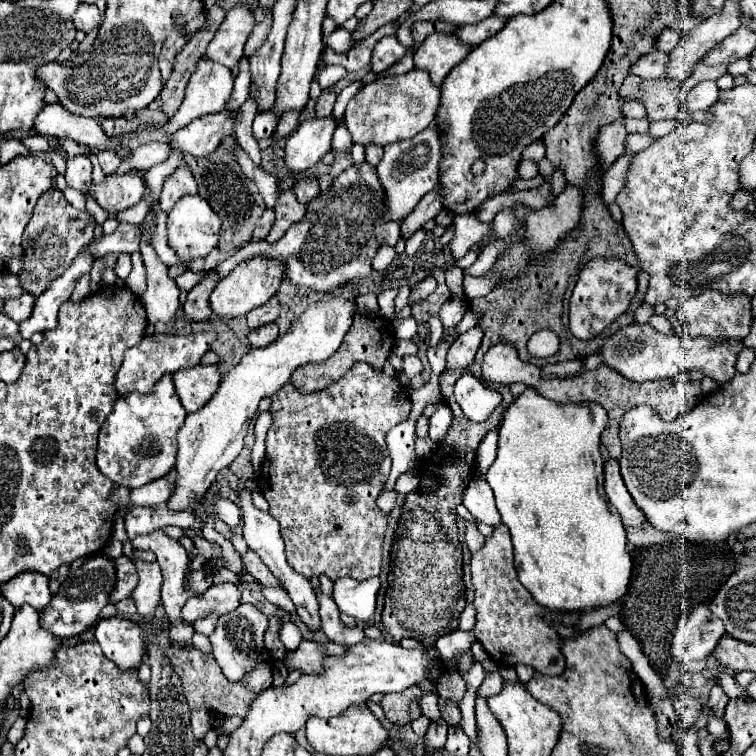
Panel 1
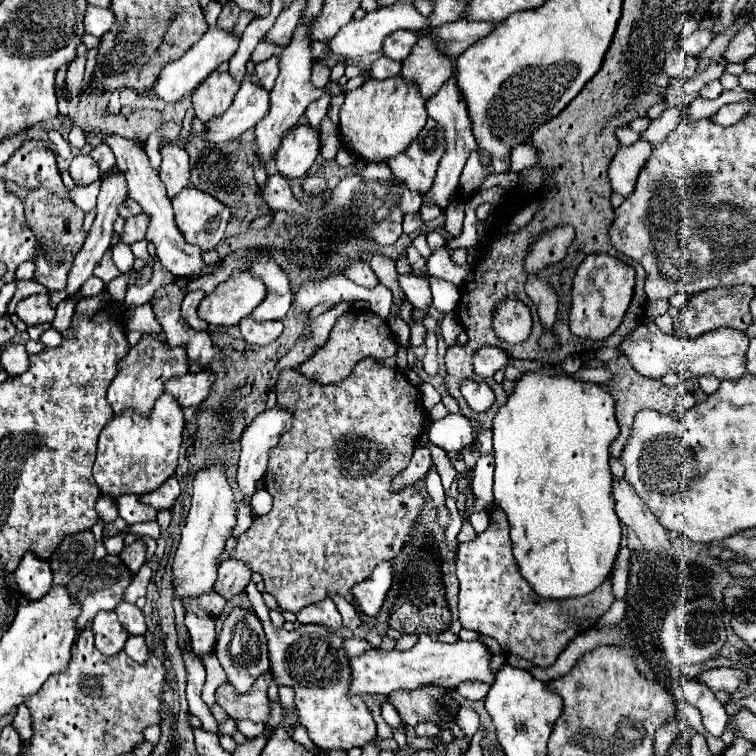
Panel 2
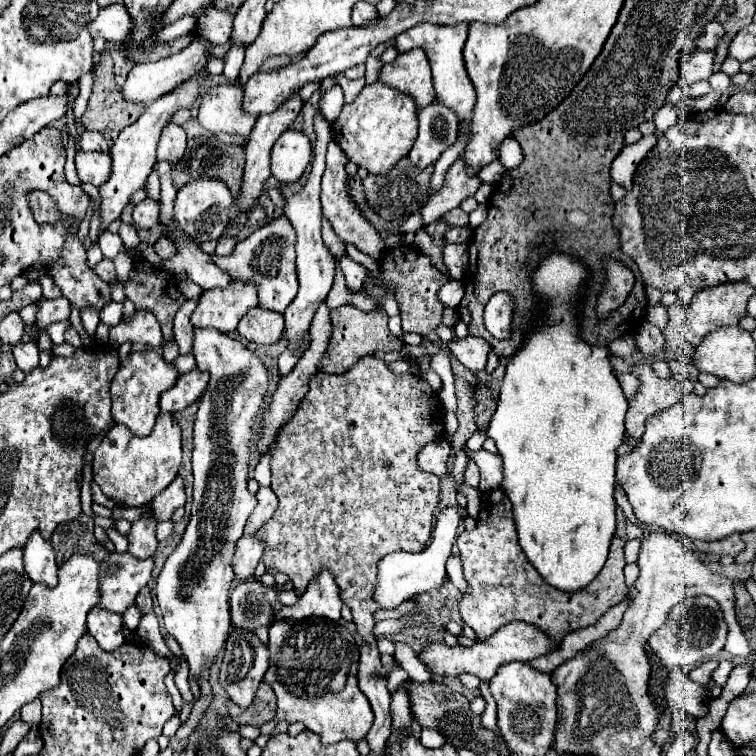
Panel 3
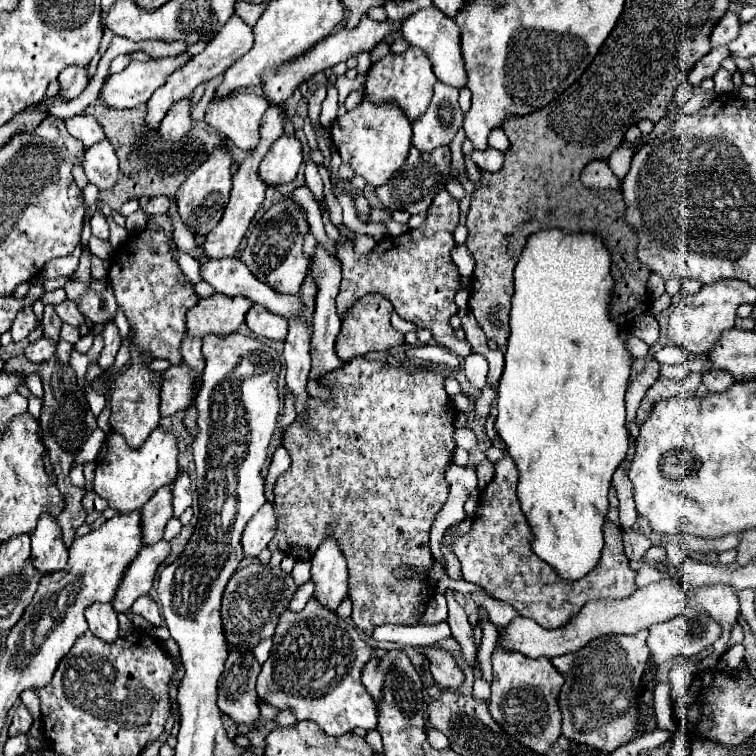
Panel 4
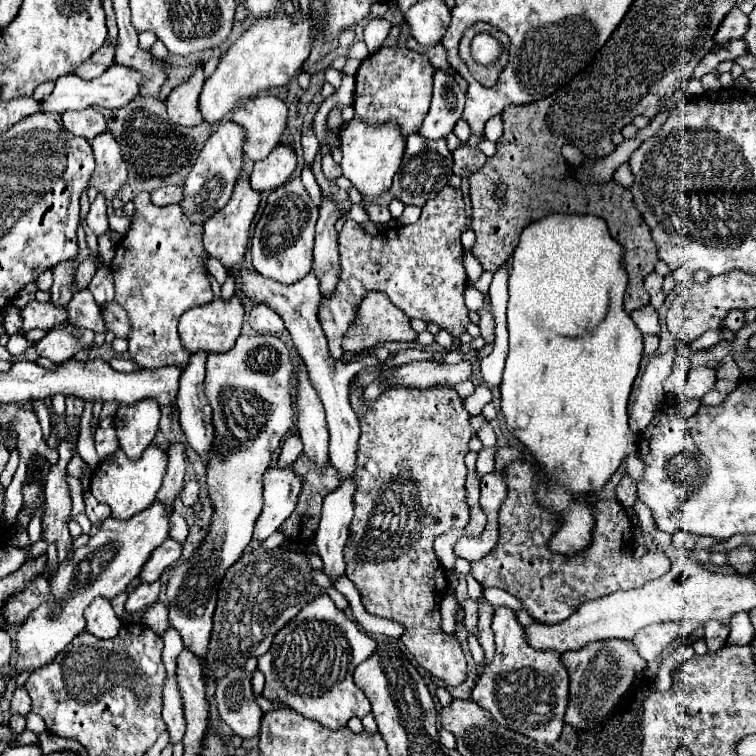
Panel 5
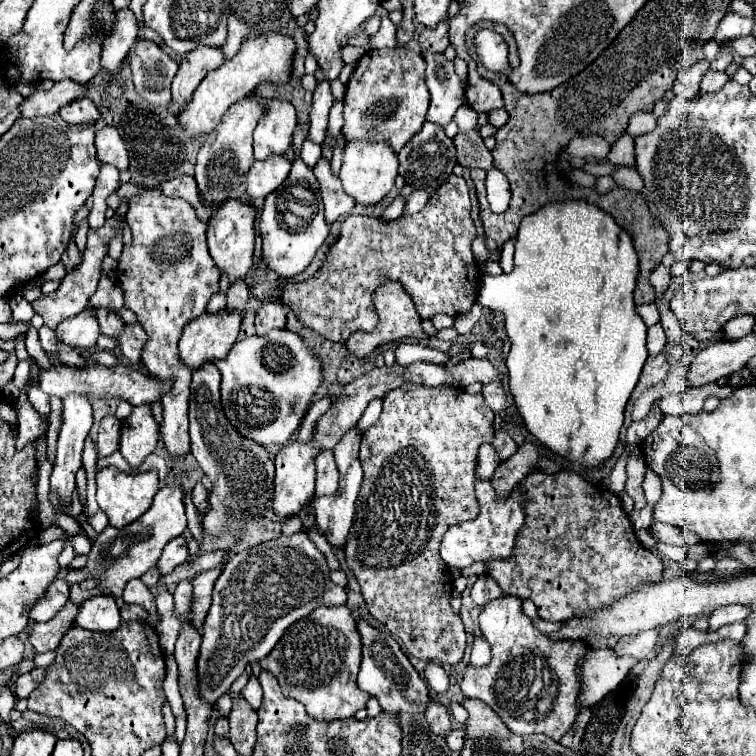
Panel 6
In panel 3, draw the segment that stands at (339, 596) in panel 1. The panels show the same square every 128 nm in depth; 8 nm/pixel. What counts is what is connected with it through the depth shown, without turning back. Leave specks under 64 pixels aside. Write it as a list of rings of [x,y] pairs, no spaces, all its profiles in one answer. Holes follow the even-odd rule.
[[[446,508],[444,512],[438,514],[436,520],[436,528],[432,534],[432,542],[428,548],[424,548],[418,554],[410,554],[410,552],[394,552],[384,556],[378,562],[378,584],[374,590],[374,600],[386,608],[392,610],[398,604],[402,604],[404,600],[422,594],[422,592],[430,592],[430,590],[440,590],[446,582],[446,560],[452,552],[452,544],[456,540],[456,528],[458,528],[458,518],[464,518],[466,510],[464,508]]]

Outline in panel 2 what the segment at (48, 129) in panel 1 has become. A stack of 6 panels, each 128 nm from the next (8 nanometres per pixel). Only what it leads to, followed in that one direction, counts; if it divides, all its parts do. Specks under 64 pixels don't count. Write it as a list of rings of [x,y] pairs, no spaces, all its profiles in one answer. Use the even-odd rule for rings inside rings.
[[[104,136],[102,138],[116,154],[116,166],[120,170],[124,170],[126,174],[126,182],[128,182],[128,190],[130,190],[130,198],[136,200],[142,210],[150,216],[150,226],[148,226],[148,232],[146,232],[146,240],[152,242],[156,246],[156,254],[162,262],[162,266],[172,272],[174,276],[200,276],[202,270],[206,268],[204,260],[202,260],[202,250],[196,248],[194,244],[188,244],[184,240],[184,236],[180,236],[180,228],[176,228],[176,222],[174,222],[174,212],[172,212],[172,204],[166,196],[166,188],[160,180],[160,176],[156,174],[156,170],[150,166],[148,162],[148,156],[146,152],[134,144],[132,140],[128,138],[122,138],[122,136]]]

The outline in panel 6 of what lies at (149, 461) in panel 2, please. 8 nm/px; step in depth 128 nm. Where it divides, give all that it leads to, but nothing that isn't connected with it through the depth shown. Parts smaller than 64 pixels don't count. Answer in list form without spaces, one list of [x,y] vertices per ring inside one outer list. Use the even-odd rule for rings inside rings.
[[[108,466],[108,468],[98,470],[96,484],[98,484],[96,500],[98,500],[100,510],[108,516],[108,520],[114,528],[124,528],[128,524],[132,524],[134,520],[138,520],[152,506],[152,498],[158,492],[158,474],[156,472],[124,474],[124,472],[116,470],[114,466]]]

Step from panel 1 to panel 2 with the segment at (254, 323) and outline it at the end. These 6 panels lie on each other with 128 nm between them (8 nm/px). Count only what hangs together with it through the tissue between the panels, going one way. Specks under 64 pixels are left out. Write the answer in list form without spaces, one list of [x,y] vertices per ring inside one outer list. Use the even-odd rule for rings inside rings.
[[[246,246],[246,248],[240,248],[232,254],[228,254],[226,258],[222,258],[216,266],[216,272],[210,274],[210,276],[198,276],[194,280],[190,280],[188,284],[187,292],[202,290],[202,292],[210,292],[218,282],[224,282],[226,278],[230,278],[230,274],[234,272],[250,272],[252,276],[260,278],[264,284],[266,284],[266,298],[262,304],[258,304],[258,308],[252,310],[250,318],[252,320],[282,320],[286,316],[286,312],[290,310],[292,306],[292,288],[290,288],[290,282],[288,282],[288,274],[278,266],[274,254],[276,252],[282,252],[282,250],[270,250],[270,248],[260,248],[260,246]]]

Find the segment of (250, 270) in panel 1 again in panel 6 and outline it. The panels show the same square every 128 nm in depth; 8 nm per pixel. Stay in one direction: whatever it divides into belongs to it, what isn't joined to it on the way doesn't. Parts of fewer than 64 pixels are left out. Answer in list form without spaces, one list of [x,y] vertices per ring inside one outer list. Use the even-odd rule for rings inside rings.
[[[240,312],[202,314],[186,324],[180,338],[180,362],[190,370],[228,356],[242,324]]]

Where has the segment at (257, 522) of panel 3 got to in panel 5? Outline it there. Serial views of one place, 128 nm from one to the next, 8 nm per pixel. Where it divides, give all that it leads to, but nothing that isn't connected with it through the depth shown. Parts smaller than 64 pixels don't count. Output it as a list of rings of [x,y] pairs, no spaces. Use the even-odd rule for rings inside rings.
[[[298,435],[286,438],[279,456],[277,467],[292,466],[298,456],[303,452],[303,443]]]

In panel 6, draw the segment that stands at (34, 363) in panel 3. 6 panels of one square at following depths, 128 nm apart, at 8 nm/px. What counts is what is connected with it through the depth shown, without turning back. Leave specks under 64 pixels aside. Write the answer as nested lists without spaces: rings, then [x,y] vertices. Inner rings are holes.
[[[88,306],[88,308],[84,308],[84,312],[60,322],[56,328],[56,336],[58,336],[58,340],[62,340],[64,344],[68,344],[72,348],[96,346],[96,340],[100,336],[96,310],[92,306]]]

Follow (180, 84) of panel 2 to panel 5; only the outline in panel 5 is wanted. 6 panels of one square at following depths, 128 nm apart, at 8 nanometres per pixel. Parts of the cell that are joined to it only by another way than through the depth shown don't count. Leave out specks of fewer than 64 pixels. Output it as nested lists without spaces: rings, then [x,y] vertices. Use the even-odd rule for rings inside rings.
[[[112,64],[102,76],[92,78],[92,80],[82,80],[74,74],[60,76],[56,80],[54,92],[40,102],[40,112],[66,112],[66,110],[84,110],[88,106],[104,106],[104,108],[122,108],[126,106],[132,98],[138,96],[138,84],[140,84],[140,74],[128,66]]]

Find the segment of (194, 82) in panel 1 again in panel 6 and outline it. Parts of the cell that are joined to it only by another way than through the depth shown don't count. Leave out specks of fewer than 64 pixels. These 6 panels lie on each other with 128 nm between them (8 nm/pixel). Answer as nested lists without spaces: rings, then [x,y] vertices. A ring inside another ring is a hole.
[[[266,100],[268,112],[262,116],[254,130],[254,158],[266,160],[268,156],[284,156],[292,146],[292,136],[298,126],[296,110],[286,100]]]

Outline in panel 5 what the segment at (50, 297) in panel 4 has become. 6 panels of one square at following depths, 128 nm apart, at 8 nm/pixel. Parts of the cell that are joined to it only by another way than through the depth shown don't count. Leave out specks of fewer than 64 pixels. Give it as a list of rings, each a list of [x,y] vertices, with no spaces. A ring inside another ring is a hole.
[[[92,258],[85,260],[78,267],[76,272],[76,280],[74,281],[75,288],[78,291],[87,288],[88,284],[96,273],[96,270],[98,270],[98,265],[96,264],[101,263],[99,259],[93,259],[93,261],[91,259]]]

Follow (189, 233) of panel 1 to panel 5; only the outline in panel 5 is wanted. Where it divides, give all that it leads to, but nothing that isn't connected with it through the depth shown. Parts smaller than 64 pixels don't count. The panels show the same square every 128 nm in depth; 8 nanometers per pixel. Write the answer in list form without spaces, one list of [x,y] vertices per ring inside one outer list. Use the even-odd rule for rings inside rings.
[[[226,120],[222,122],[216,132],[206,140],[202,152],[196,158],[196,164],[192,166],[192,172],[188,174],[186,182],[184,182],[184,200],[180,202],[184,214],[192,220],[192,222],[206,222],[214,212],[218,212],[220,208],[224,208],[232,196],[232,188],[236,184],[236,180],[240,178],[242,172],[242,160],[244,160],[244,128],[240,128],[240,124]]]

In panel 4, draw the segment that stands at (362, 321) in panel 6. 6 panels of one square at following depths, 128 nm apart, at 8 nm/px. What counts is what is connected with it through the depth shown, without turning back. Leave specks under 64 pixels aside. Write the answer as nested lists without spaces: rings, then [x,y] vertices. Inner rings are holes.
[[[440,190],[428,208],[428,216],[422,226],[412,232],[404,232],[400,236],[384,236],[368,254],[360,254],[354,250],[352,240],[336,242],[336,254],[342,262],[342,284],[338,294],[338,316],[344,318],[350,306],[368,292],[378,292],[392,302],[398,310],[398,316],[418,324],[418,328],[428,328],[436,342],[448,348],[452,354],[466,358],[470,354],[468,342],[460,342],[450,326],[450,318],[458,312],[454,302],[456,292],[460,290],[460,274],[456,264],[452,262],[454,230],[460,220],[458,200],[448,194],[448,190]]]

